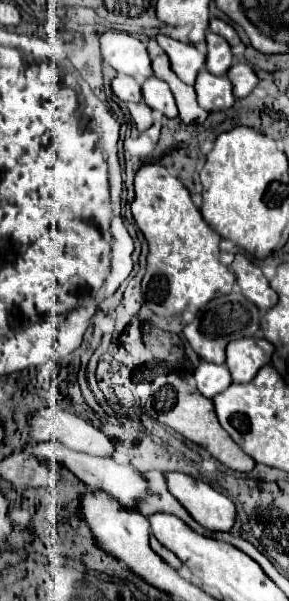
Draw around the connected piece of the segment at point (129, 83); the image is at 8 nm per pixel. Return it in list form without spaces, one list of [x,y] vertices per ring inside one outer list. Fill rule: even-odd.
[[[117,72],[117,76],[111,83],[111,89],[113,93],[125,101],[125,103],[131,103],[131,101],[141,101],[143,99],[141,88],[145,81],[137,81],[129,75],[123,75],[123,73]]]

